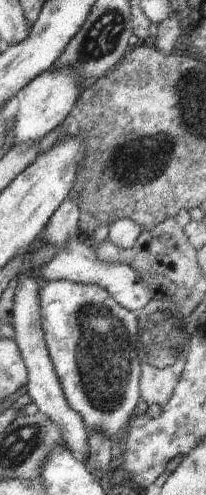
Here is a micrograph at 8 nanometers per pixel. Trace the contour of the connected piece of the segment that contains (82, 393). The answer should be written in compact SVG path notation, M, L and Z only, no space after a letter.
M43 281L39 287L39 299L45 345L67 403L78 413L88 431L102 433L108 440L121 443L141 398L136 313L122 308L106 289L95 284Z

